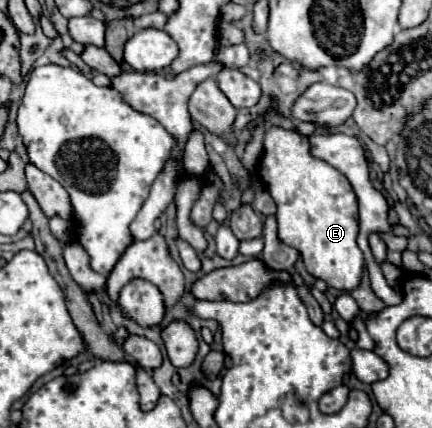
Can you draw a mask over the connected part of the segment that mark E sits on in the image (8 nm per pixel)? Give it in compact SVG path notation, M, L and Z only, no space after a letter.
M269 126L265 132L259 178L277 204L279 238L293 246L311 276L337 290L353 290L359 284L363 254L357 254L357 196L351 182L329 162L313 158L309 138L281 126Z

